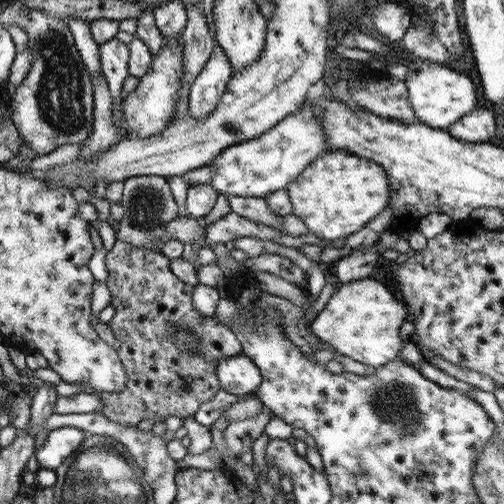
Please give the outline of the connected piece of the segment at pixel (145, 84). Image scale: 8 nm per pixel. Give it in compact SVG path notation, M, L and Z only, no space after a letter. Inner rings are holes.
M180 35L163 37L163 47L152 57L150 69L138 79L137 86L123 102L125 138L142 139L159 134L169 124L182 75L182 48Z

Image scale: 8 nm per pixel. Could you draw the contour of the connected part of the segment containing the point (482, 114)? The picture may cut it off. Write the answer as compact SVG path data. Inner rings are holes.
M476 107L450 124L445 130L457 140L463 142L487 142L495 134L497 126L493 121L493 112Z

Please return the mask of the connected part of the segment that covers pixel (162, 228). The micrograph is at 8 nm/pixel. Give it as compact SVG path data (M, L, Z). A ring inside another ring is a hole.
M153 175L135 176L124 179L122 184L122 195L118 203L123 214L115 226L115 237L144 251L155 245L154 250L169 259L179 257L183 244L166 235L166 224L177 217L178 206L164 178Z

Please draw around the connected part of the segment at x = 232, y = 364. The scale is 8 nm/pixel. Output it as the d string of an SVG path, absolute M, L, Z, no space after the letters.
M242 354L217 360L216 376L219 389L237 397L253 393L261 383L259 369Z

